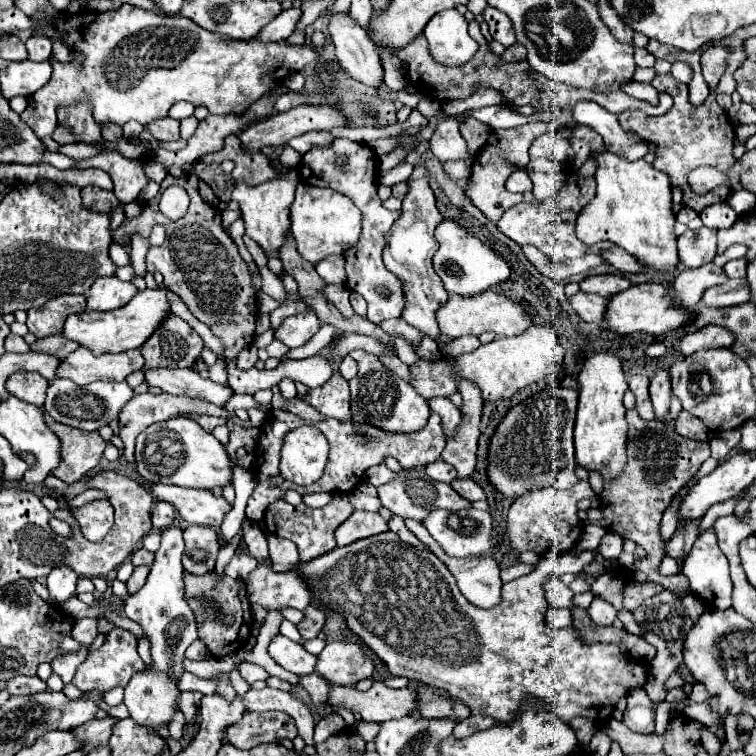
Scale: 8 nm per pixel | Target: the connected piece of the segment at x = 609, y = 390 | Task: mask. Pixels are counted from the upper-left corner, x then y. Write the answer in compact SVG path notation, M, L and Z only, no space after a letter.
M600 352L588 358L578 374L578 410L574 424L576 462L586 470L600 470L602 478L616 478L626 464L626 408L622 398L628 390L622 364L612 352Z

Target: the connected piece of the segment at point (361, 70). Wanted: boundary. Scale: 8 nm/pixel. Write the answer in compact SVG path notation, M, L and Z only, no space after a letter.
M334 14L330 16L330 36L336 46L336 60L344 70L352 78L380 88L382 66L368 34L348 14Z

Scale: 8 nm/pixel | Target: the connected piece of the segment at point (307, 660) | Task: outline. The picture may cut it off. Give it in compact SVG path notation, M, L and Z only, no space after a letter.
M276 634L268 646L268 654L288 672L294 674L312 674L314 672L314 664L316 664L316 656L306 652L298 642L288 640L282 634Z

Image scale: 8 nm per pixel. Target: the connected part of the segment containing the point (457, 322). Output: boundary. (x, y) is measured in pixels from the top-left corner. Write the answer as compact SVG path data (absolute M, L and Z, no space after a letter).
M486 290L484 294L476 294L472 298L460 298L460 294L450 294L448 302L436 310L436 322L440 326L440 332L446 334L448 338L458 338L464 334L474 334L480 336L482 332L496 332L498 336L516 336L524 332L532 320L524 312L524 308L516 302L512 302L506 296L494 294L492 290Z

